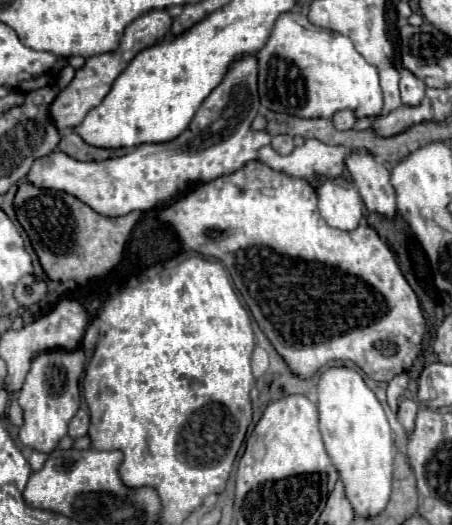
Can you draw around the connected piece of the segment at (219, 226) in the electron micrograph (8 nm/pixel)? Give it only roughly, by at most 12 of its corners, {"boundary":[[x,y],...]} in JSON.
{"boundary":[[253,160],[161,220],[289,370],[407,372],[425,318],[365,220]]}

